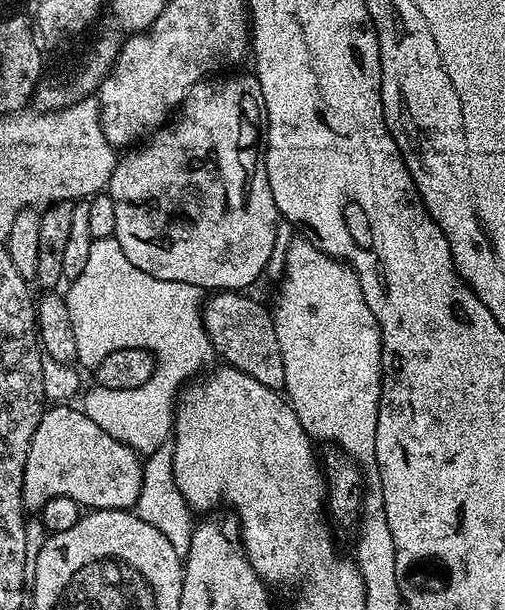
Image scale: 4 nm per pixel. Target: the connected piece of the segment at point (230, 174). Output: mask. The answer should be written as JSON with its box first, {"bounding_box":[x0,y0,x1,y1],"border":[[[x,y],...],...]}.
{"bounding_box":[107,74,279,290],"border":[[[217,74],[191,86],[191,90],[185,96],[185,101],[172,119],[162,124],[148,137],[145,143],[149,144],[142,143],[137,146],[142,146],[142,148],[134,147],[129,150],[134,150],[134,152],[127,153],[125,157],[122,155],[116,161],[107,185],[111,202],[115,202],[113,236],[119,242],[119,246],[123,246],[123,254],[127,254],[127,262],[131,262],[131,266],[139,266],[143,274],[151,274],[167,282],[191,282],[191,286],[199,286],[202,290],[249,290],[257,279],[262,279],[268,259],[271,258],[272,246],[275,245],[276,226],[279,223],[279,213],[275,206],[275,198],[271,194],[271,186],[267,182],[267,170],[265,169],[263,116],[259,111],[265,107],[263,90],[259,86],[256,75],[229,75],[233,74]]]}

